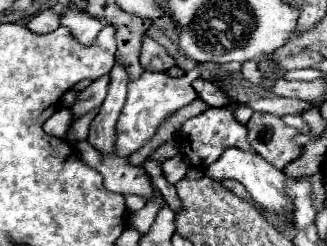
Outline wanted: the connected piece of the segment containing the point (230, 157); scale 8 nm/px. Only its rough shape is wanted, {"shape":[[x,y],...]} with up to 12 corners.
{"shape":[[226,148],[210,178],[238,180],[272,212],[292,210],[284,172]]}

